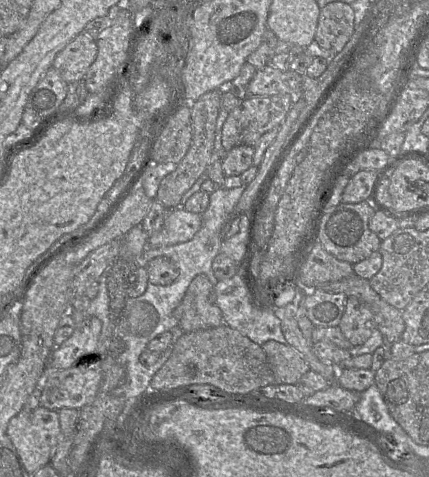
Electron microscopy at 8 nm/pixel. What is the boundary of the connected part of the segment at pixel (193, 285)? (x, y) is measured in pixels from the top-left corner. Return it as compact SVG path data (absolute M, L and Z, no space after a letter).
M199 274L189 284L180 305L173 315L184 333L215 328L225 324L208 277Z

